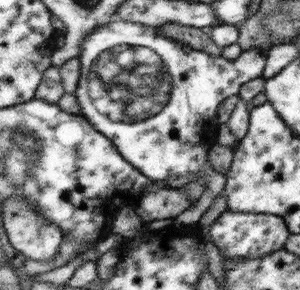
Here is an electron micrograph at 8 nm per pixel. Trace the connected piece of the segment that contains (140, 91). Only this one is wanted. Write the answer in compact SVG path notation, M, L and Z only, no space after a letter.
M114 19L87 34L78 60L82 62L82 76L73 93L81 114L96 130L111 139L128 163L150 180L165 181L194 174L192 181L206 178L206 189L212 192L214 199L223 193L226 180L208 162L208 151L216 142L220 124L216 119L217 108L225 98L238 95L242 84L263 76L265 48L249 48L236 60L226 60L163 36L158 28Z

